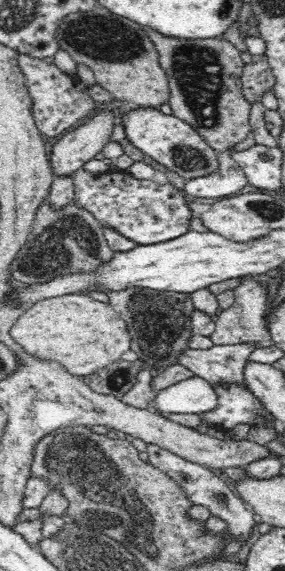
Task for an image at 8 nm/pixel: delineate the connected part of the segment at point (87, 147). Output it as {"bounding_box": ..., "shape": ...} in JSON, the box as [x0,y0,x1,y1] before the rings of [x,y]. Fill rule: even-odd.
{"bounding_box":[51,108,115,176],"shape":[[[101,108],[99,111],[94,111],[87,122],[79,126],[73,126],[65,131],[61,138],[52,147],[51,164],[52,170],[58,176],[70,176],[76,170],[93,160],[97,154],[101,153],[106,147],[106,144],[111,141],[111,135],[115,126],[115,115],[113,111],[107,108]]]}

